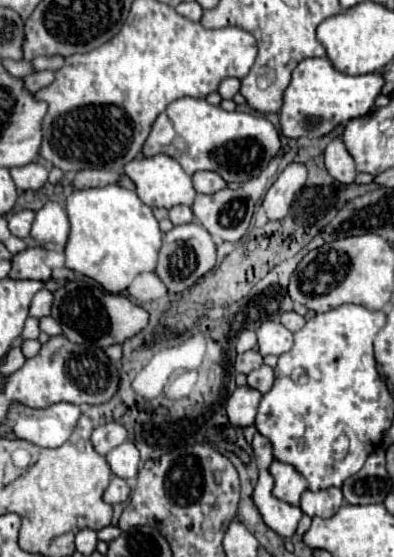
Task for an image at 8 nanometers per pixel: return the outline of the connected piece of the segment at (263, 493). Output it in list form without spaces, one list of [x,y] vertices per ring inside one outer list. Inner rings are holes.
[[[260,471],[260,479],[254,489],[254,503],[270,529],[274,529],[280,537],[292,537],[298,521],[302,519],[302,509],[276,499],[272,495],[272,483],[274,479],[270,477],[270,473]]]

